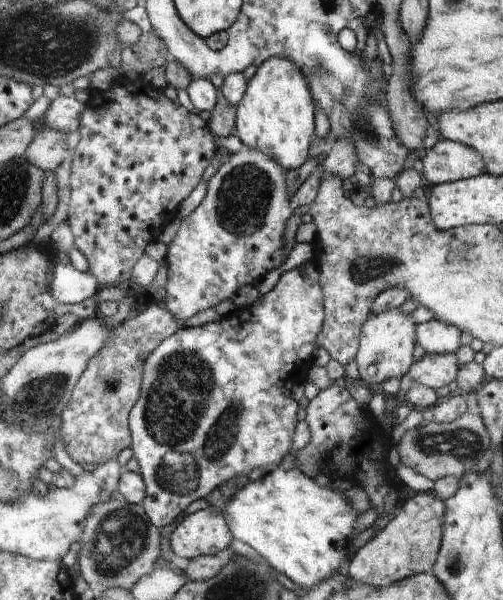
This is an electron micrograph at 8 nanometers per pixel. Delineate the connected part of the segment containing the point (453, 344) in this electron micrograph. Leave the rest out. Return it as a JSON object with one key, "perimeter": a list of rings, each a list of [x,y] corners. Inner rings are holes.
{"perimeter":[[[436,319],[416,324],[416,345],[421,346],[426,354],[454,354],[461,347],[460,330]]]}

